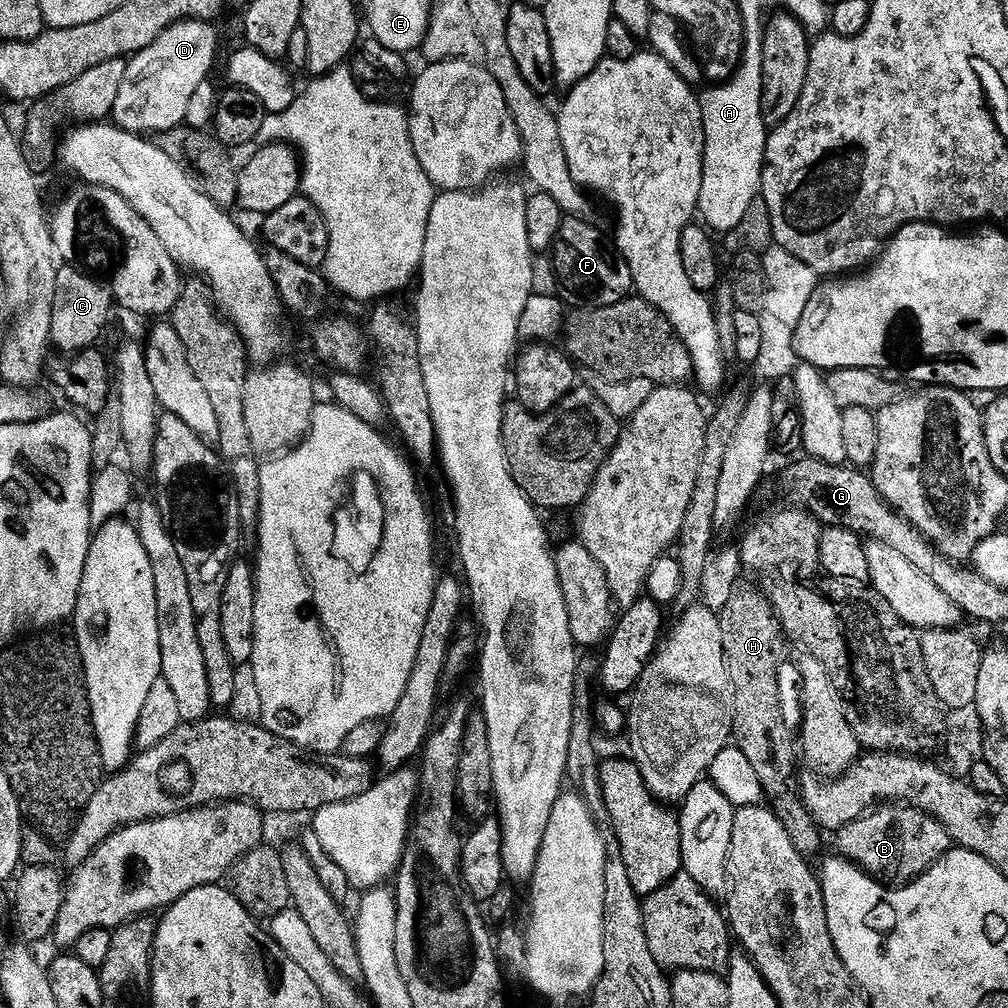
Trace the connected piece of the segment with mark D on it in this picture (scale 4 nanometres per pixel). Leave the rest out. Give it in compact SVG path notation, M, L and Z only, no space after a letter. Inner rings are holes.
M177 20L163 32L146 50L128 60L126 78L122 78L122 87L118 89L118 98L114 98L111 119L116 127L137 134L159 134L181 127L190 107L191 96L198 91L198 86L213 75L212 67L216 64L216 32L206 20Z

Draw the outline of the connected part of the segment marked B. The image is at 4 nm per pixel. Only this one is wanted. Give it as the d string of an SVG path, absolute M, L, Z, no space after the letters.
M888 802L871 809L835 833L834 840L839 855L889 886L915 880L942 860L953 847L948 832L935 818L903 802Z

